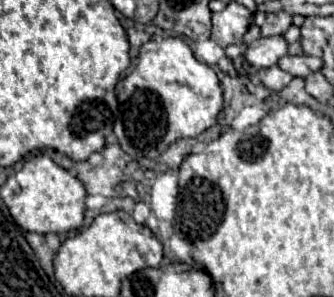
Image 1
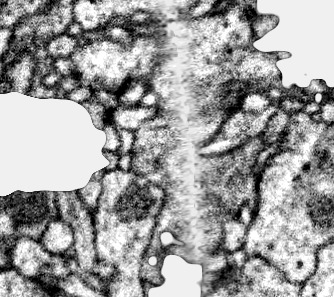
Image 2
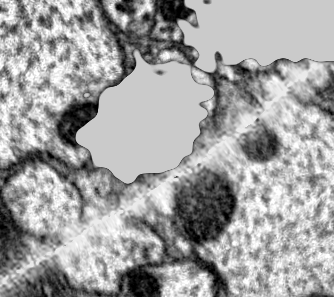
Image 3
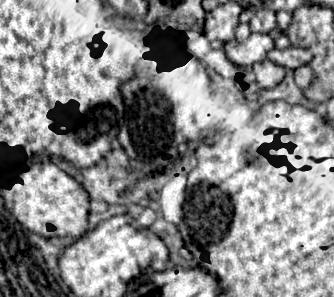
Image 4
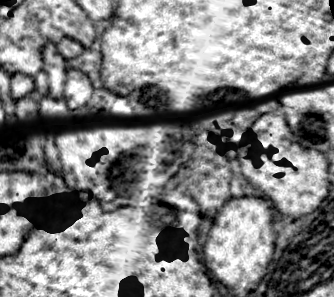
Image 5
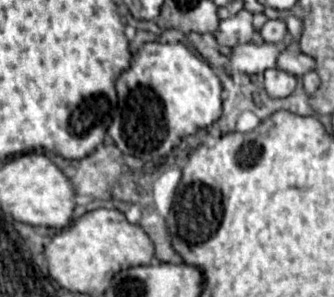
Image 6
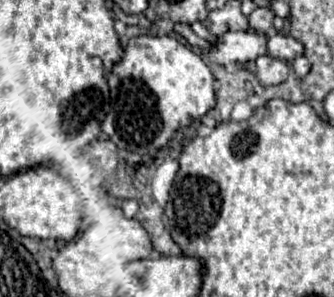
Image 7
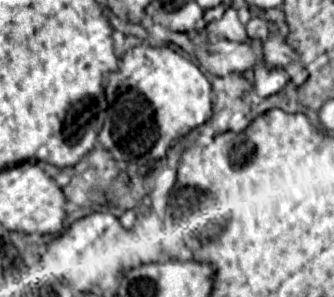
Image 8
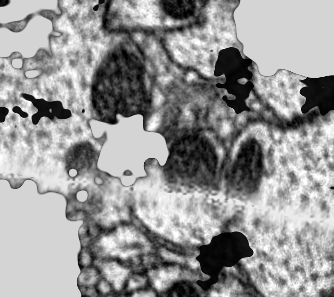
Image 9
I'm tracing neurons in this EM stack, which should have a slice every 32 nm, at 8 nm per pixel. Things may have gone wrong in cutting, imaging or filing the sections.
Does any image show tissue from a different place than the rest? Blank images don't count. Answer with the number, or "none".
2

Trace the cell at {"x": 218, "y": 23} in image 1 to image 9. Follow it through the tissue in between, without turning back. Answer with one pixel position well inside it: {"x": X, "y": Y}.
{"x": 114, "y": 273}

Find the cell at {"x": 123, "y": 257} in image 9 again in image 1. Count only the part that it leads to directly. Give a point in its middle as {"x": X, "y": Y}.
{"x": 268, "y": 51}

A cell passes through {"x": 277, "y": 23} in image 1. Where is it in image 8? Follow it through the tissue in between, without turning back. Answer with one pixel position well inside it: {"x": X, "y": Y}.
{"x": 258, "y": 28}

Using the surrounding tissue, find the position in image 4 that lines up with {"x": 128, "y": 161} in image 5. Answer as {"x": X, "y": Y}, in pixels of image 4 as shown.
{"x": 164, "y": 113}

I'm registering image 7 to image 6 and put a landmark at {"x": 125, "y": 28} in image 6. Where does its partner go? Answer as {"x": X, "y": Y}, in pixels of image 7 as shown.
{"x": 114, "y": 22}

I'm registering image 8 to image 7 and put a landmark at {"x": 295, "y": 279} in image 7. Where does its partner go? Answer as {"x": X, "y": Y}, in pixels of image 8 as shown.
{"x": 307, "y": 285}

